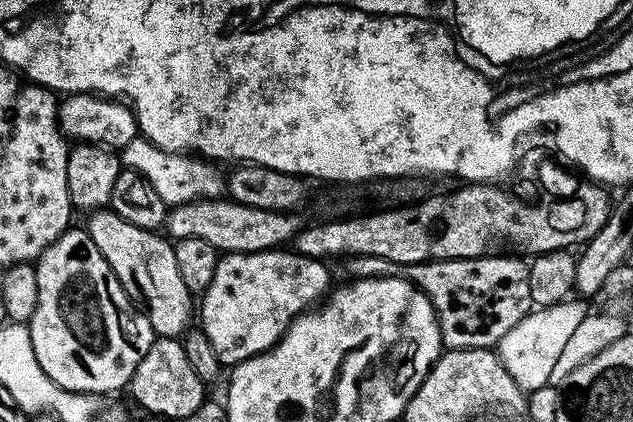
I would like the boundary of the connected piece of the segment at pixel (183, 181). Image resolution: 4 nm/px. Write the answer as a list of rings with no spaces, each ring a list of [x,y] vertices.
[[[141,136],[132,140],[118,155],[125,169],[140,171],[145,176],[167,207],[194,202],[198,198],[223,197],[227,193],[228,180],[225,173],[222,174],[219,171],[221,169],[209,159],[189,153],[168,153]]]

